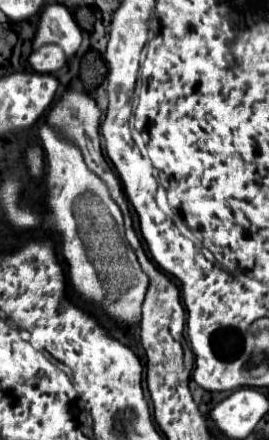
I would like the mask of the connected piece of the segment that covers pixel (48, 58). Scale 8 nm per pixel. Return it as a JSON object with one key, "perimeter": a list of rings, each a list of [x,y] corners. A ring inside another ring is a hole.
{"perimeter":[[[53,44],[43,46],[29,56],[29,64],[37,74],[53,74],[61,70],[65,62],[67,62],[67,56],[59,46],[53,46]]]}

